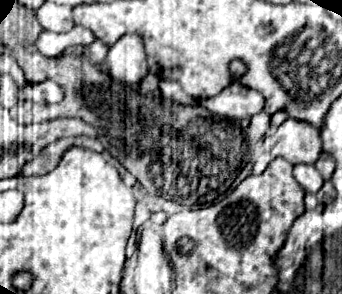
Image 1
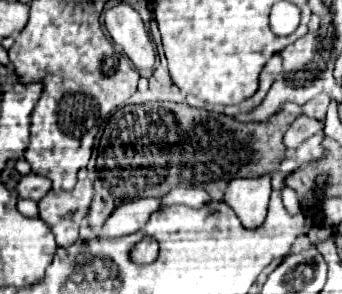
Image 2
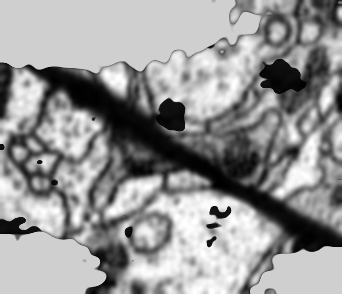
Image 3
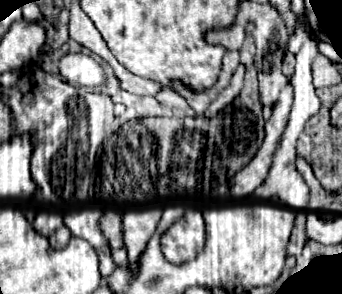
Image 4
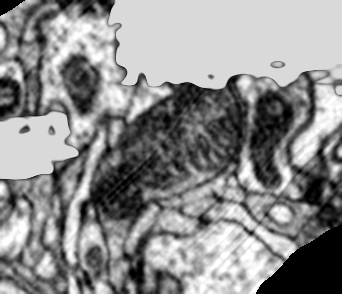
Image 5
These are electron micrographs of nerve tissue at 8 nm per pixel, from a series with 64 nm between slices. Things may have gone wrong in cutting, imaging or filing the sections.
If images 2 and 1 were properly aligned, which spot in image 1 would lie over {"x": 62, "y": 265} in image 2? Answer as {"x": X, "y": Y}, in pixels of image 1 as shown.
{"x": 323, "y": 96}

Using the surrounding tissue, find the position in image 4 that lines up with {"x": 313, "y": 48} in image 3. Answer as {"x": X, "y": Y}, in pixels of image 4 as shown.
{"x": 264, "y": 3}

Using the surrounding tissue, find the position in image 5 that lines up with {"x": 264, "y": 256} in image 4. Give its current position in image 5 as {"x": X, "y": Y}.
{"x": 54, "y": 35}

